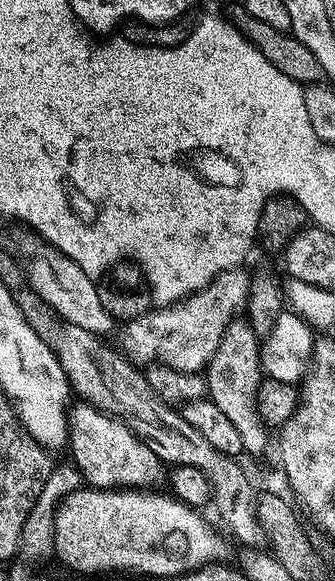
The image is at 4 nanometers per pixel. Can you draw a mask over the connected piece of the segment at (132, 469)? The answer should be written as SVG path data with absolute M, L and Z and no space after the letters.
M85 402L73 403L68 410L68 442L67 447L72 448L71 463L79 470L83 483L94 488L138 488L152 486L156 474L162 469L162 461L156 457L154 450L146 446L133 434L126 425L116 417L100 411L93 404Z

